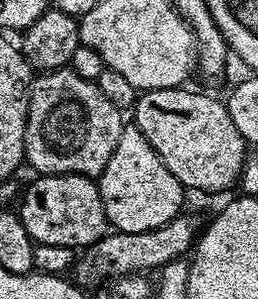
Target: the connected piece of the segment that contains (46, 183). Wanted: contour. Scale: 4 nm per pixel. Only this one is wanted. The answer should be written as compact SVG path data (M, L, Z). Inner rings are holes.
M45 174L32 177L17 213L31 241L43 246L90 248L108 233L109 223L101 200L98 181L80 174Z

